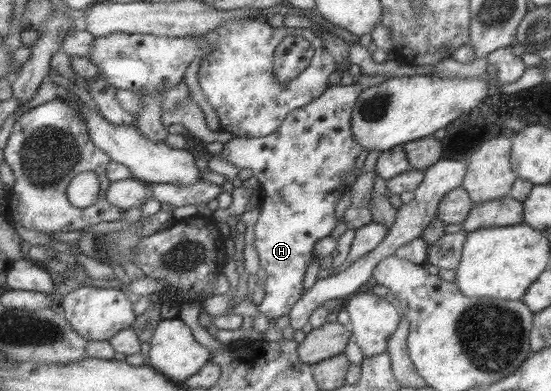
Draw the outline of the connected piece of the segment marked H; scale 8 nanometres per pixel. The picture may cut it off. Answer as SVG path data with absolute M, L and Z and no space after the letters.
M351 83L349 85L331 85L322 95L311 103L295 108L287 113L274 133L267 136L246 137L228 136L223 141L223 148L216 157L233 164L237 169L249 168L253 178L263 190L263 199L259 204L260 211L254 225L253 247L257 251L259 266L267 275L264 297L256 307L257 312L267 318L287 315L292 304L304 291L301 287L305 268L312 260L311 250L315 241L329 235L341 218L335 217L333 208L337 198L346 190L341 175L359 168L368 151L361 148L352 138L350 131L352 109L361 94L363 87Z

